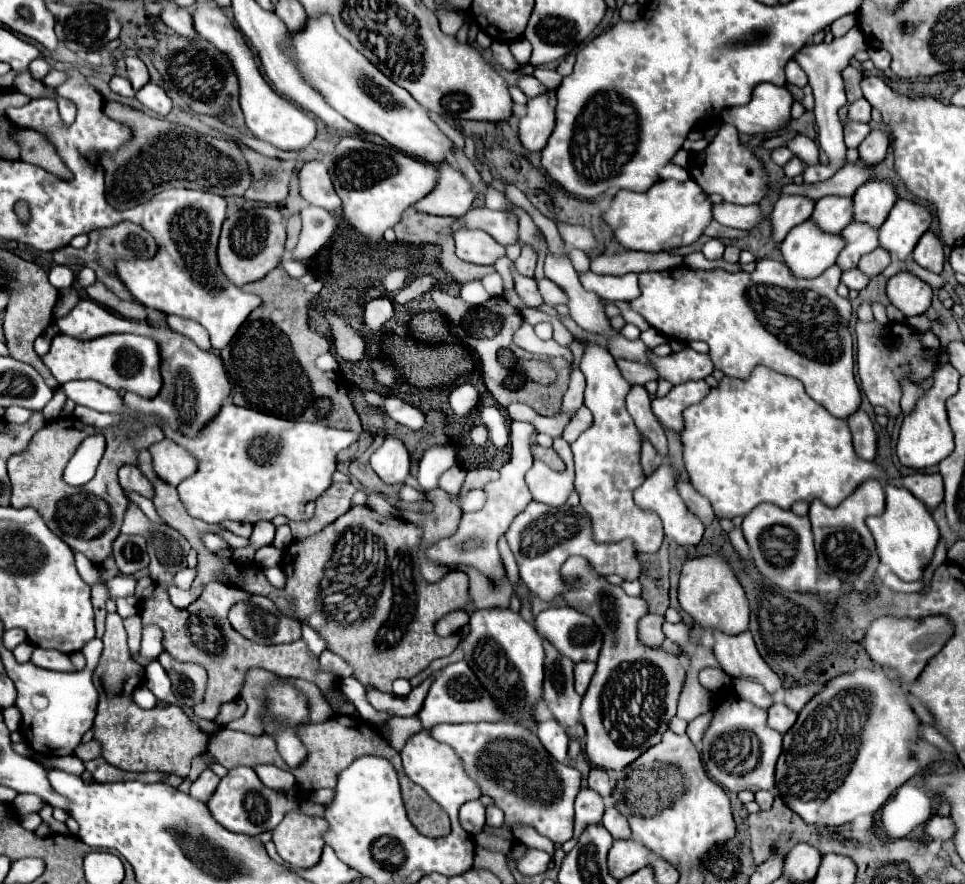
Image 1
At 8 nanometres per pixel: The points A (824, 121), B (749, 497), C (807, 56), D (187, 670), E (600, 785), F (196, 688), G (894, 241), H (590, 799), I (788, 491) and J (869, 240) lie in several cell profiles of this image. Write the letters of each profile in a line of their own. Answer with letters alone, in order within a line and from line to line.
A C
B I
D F
E
G
H
J

